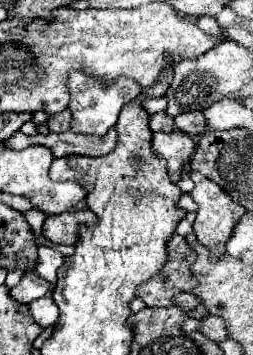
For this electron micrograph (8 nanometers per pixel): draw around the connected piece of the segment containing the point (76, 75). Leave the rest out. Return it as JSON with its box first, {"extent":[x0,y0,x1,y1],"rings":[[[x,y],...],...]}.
{"extent":[70,72,142,136],"rings":[[[70,72],[70,112],[72,112],[72,130],[78,134],[94,134],[104,136],[118,120],[118,114],[124,104],[132,102],[142,92],[142,86],[134,80],[114,80],[112,84],[96,84],[88,74],[84,72]]]}

